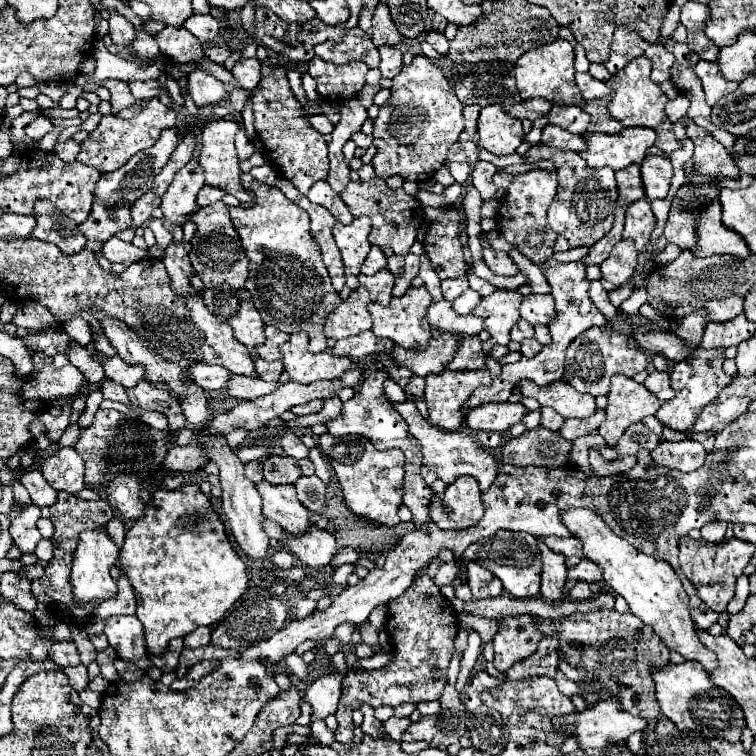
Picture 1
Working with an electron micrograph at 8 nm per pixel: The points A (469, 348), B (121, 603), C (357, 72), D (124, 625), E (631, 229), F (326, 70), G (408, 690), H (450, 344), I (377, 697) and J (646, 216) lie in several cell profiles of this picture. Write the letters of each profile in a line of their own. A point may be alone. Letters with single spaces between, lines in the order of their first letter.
A
B
C F
D
E J
G I
H

